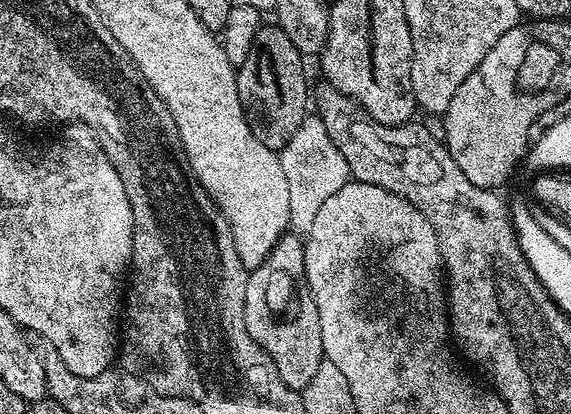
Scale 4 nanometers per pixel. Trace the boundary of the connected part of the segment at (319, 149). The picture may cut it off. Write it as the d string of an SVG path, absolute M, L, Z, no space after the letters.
M308 115L300 123L296 135L288 139L288 143L280 151L284 179L288 179L288 211L290 212L290 229L299 235L312 231L312 223L320 206L325 203L340 187L352 180L348 159L334 146L322 118Z

